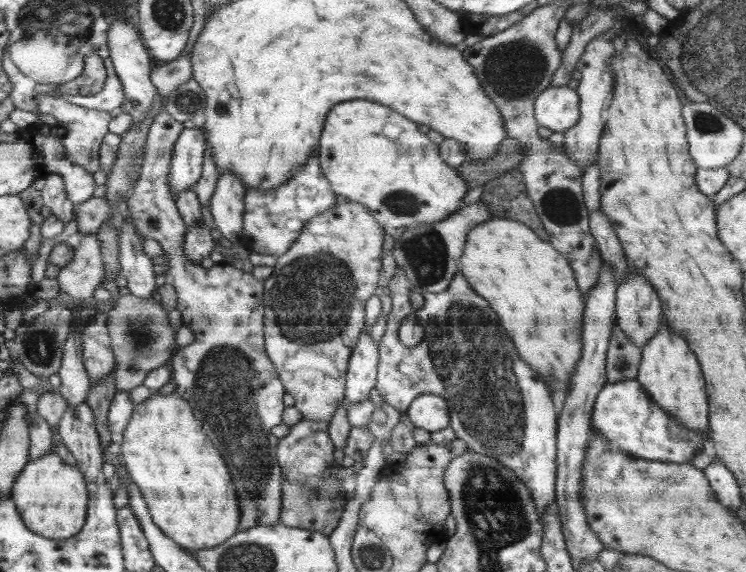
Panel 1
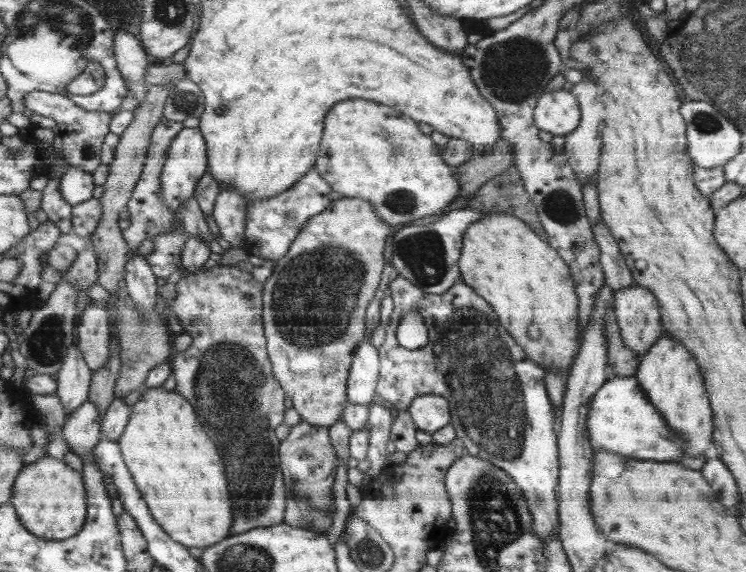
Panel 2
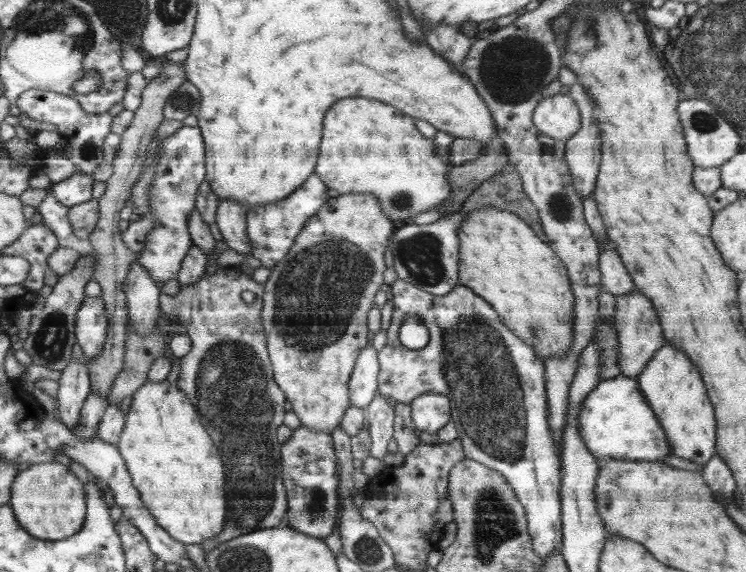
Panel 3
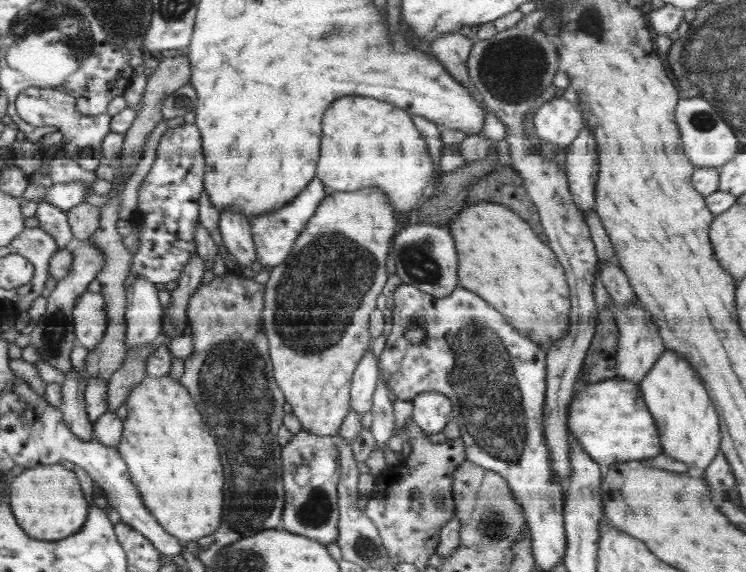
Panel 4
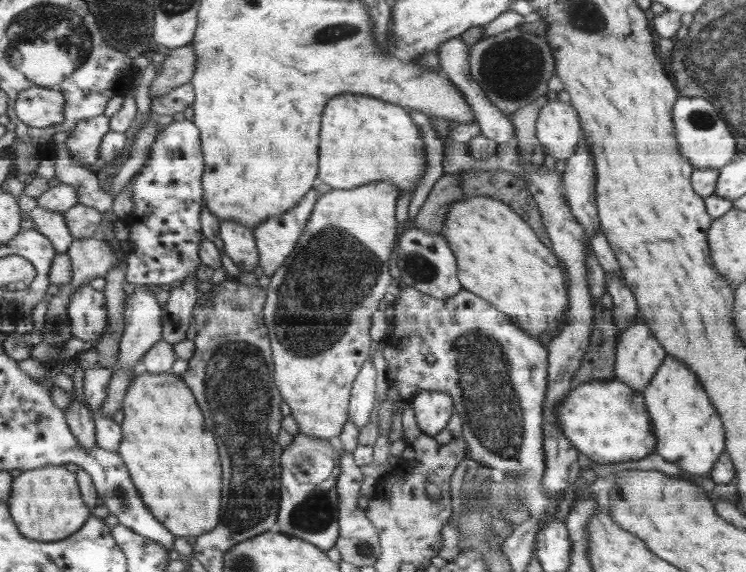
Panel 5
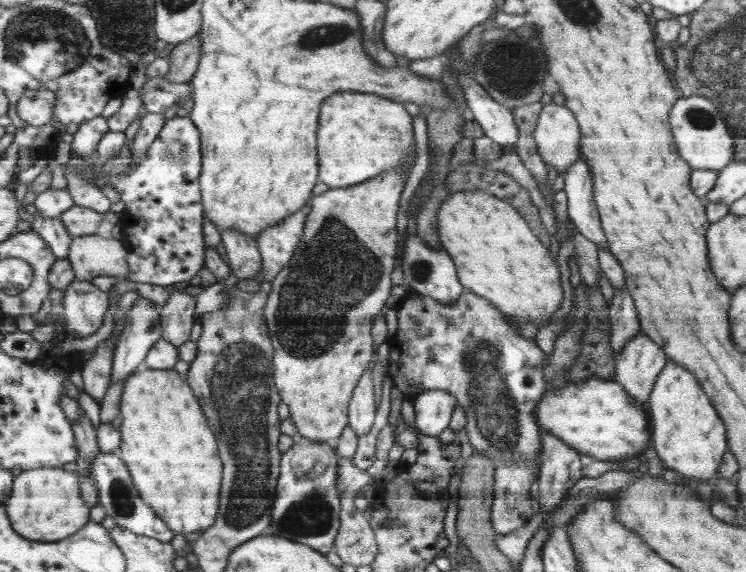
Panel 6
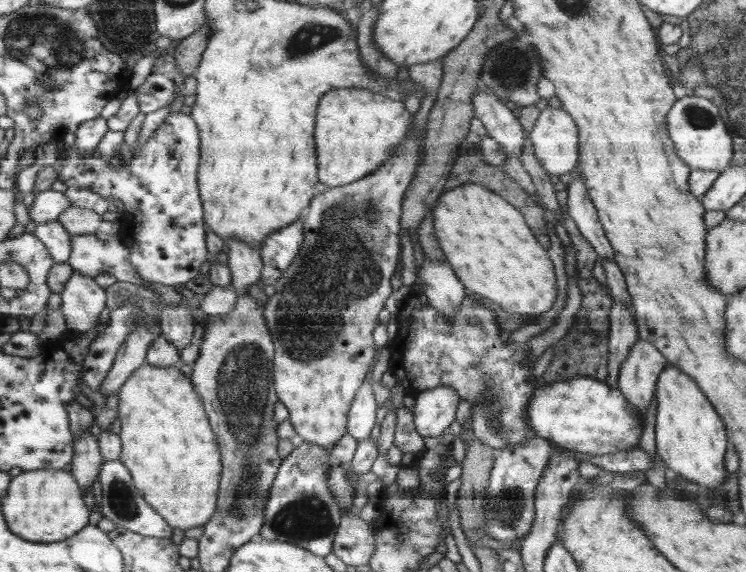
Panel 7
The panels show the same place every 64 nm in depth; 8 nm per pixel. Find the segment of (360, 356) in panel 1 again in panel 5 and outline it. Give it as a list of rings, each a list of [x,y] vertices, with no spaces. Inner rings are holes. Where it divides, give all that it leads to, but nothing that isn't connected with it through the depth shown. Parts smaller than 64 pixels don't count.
[[[366,361],[352,385],[349,420],[362,429],[370,422],[370,414],[376,404],[376,369],[372,361]]]

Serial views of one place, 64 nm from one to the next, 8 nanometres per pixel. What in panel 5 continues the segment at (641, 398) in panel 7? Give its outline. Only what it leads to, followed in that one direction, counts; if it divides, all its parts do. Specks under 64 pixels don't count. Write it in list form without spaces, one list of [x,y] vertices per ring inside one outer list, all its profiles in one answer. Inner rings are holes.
[[[640,311],[635,322],[623,330],[618,338],[617,379],[642,394],[665,360],[666,350],[650,333],[651,328]]]

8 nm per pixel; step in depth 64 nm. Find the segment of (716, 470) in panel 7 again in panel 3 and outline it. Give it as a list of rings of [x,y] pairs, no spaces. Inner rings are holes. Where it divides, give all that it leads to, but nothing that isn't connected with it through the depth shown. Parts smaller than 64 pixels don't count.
[[[665,341],[636,379],[666,432],[672,447],[671,453],[681,459],[694,461],[699,467],[706,465],[714,456],[716,411],[708,398],[702,376],[690,357]]]

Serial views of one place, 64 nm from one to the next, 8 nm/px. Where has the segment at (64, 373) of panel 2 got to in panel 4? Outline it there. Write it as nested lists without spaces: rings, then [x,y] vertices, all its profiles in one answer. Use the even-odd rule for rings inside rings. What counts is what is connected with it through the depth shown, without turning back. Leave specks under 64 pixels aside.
[[[75,369],[66,372],[62,384],[62,403],[59,410],[64,415],[68,428],[84,442],[93,442],[94,426],[85,408],[85,391],[88,379],[81,378]]]

